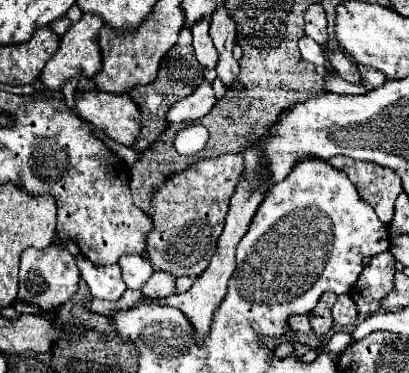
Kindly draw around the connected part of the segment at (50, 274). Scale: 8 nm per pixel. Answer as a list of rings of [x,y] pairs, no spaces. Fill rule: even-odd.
[[[53,243],[43,251],[27,249],[21,255],[21,265],[19,265],[19,299],[21,301],[35,305],[43,309],[45,315],[49,315],[57,307],[65,305],[75,295],[77,289],[79,289],[79,269],[75,265],[75,257],[67,253],[67,249],[57,247]]]

